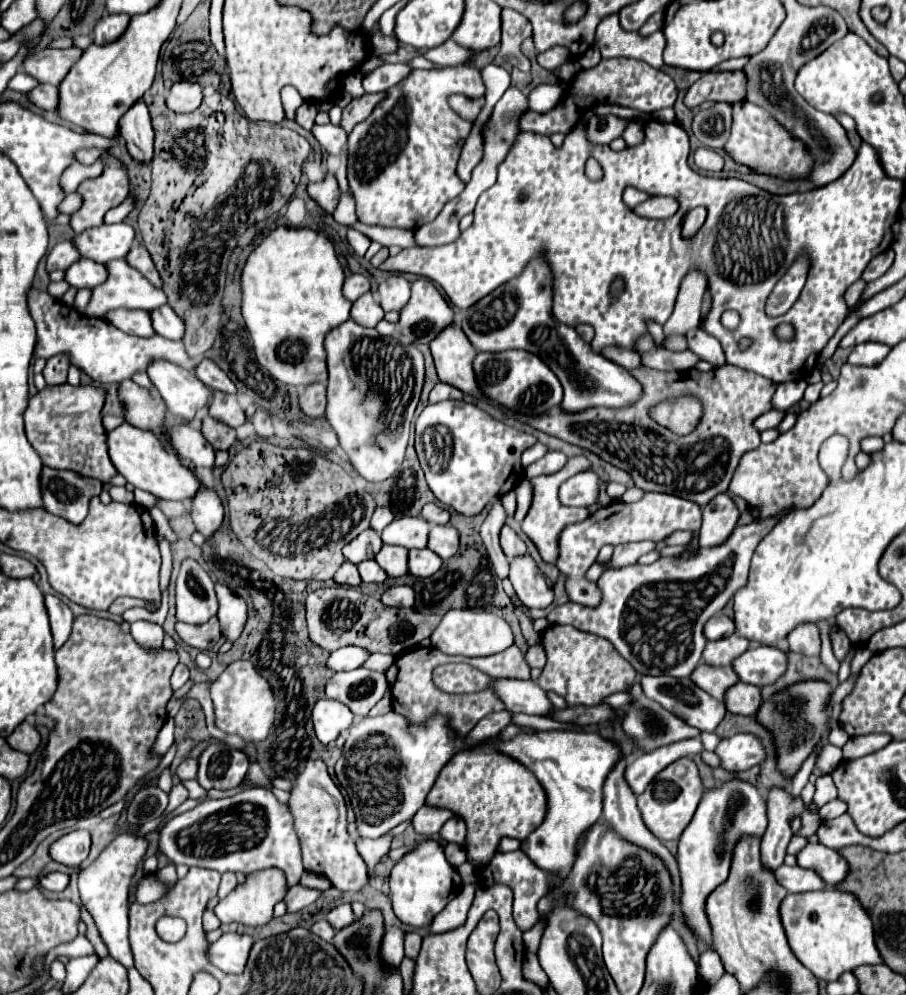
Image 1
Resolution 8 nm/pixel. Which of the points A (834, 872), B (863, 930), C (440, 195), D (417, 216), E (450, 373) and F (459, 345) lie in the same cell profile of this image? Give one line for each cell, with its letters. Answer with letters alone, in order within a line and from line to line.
A
B
C D
E F

